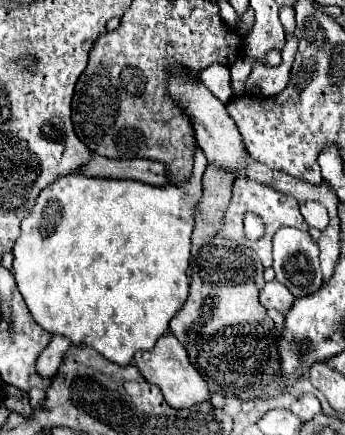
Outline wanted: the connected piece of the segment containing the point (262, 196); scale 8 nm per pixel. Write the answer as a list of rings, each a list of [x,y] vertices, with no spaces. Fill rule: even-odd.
[[[235,180],[235,182],[233,182],[233,198],[231,198],[231,204],[229,204],[227,212],[225,212],[223,228],[221,228],[221,232],[219,232],[223,238],[229,238],[229,240],[233,240],[233,242],[237,242],[237,244],[251,246],[251,248],[257,252],[257,256],[261,258],[263,266],[269,268],[269,266],[271,266],[271,238],[273,238],[273,234],[275,234],[281,226],[293,226],[293,228],[299,228],[299,230],[307,230],[307,228],[309,228],[309,226],[305,224],[301,212],[299,212],[299,204],[297,204],[297,200],[295,200],[293,196],[281,194],[281,192],[277,192],[277,190],[271,190],[271,188],[267,188],[267,186],[263,186],[263,184],[255,182],[255,180]],[[247,212],[257,214],[257,216],[263,220],[263,224],[265,224],[265,234],[263,234],[259,240],[255,240],[255,242],[247,240],[247,238],[245,238],[245,232],[243,232],[243,216],[245,216]]]

